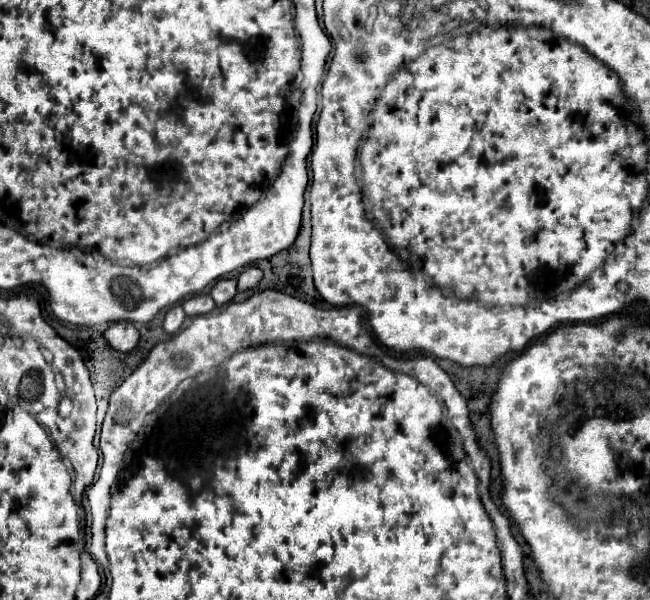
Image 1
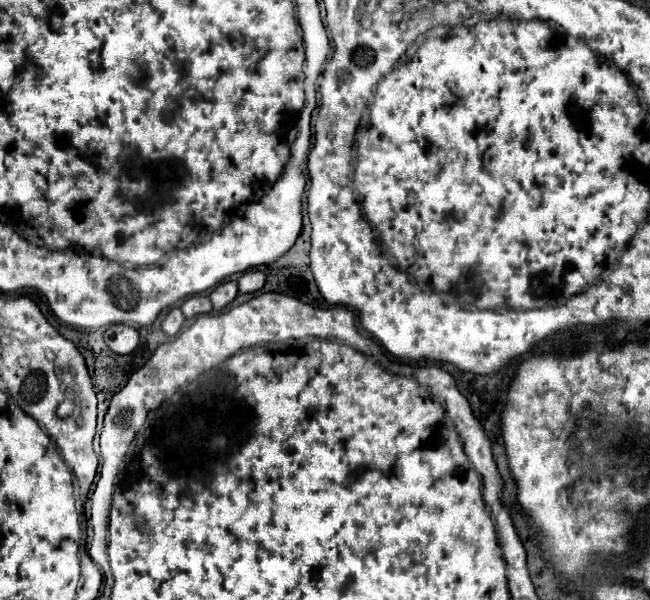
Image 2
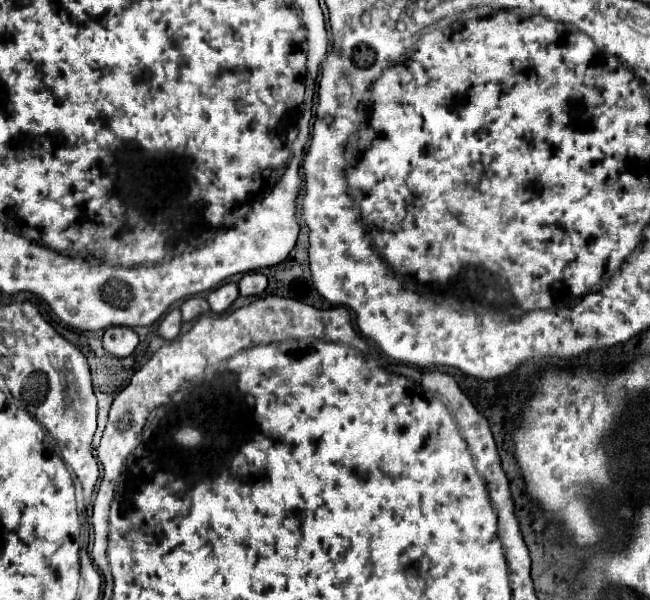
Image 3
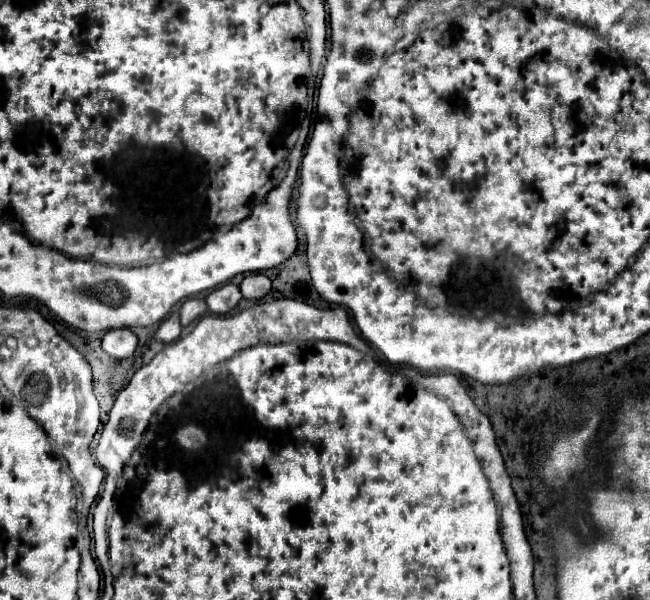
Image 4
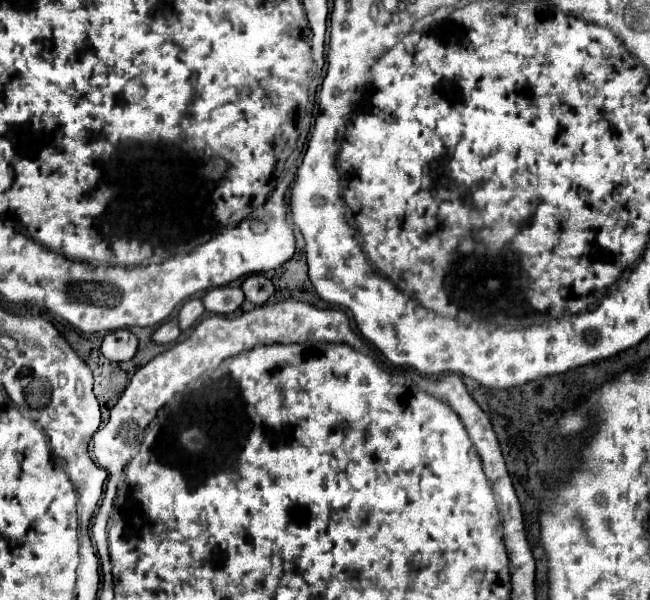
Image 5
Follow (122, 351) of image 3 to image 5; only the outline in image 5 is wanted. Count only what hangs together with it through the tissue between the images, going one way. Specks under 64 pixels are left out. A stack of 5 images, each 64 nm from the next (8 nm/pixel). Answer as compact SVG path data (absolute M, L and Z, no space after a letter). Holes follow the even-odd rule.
M114 330L104 336L100 352L110 362L126 362L132 360L136 348L138 348L138 338L130 330Z

